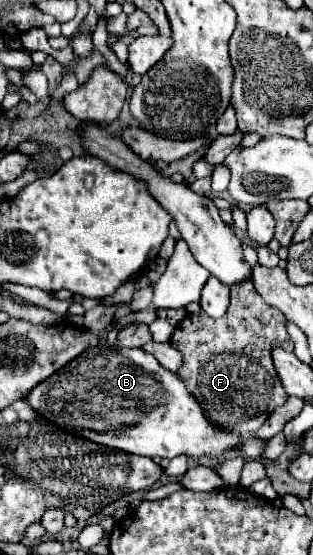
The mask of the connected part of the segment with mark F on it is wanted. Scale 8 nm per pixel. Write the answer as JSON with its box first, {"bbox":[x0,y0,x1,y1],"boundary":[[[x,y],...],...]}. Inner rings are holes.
{"bbox":[169,282,293,438],"boundary":[[[241,282],[231,288],[231,306],[227,314],[219,320],[209,318],[205,312],[187,314],[177,326],[169,340],[173,348],[177,348],[183,354],[183,364],[177,370],[179,380],[185,382],[189,392],[197,398],[197,402],[205,408],[205,416],[213,420],[213,424],[225,428],[225,432],[233,432],[241,438],[255,438],[261,424],[267,420],[267,416],[277,408],[283,406],[287,400],[287,394],[277,378],[277,372],[271,362],[271,348],[287,344],[287,350],[293,350],[293,342],[289,334],[285,332],[285,316],[269,306],[253,288],[253,282]]]}

